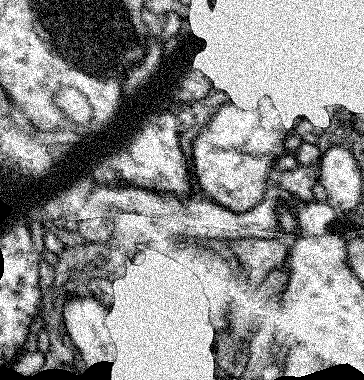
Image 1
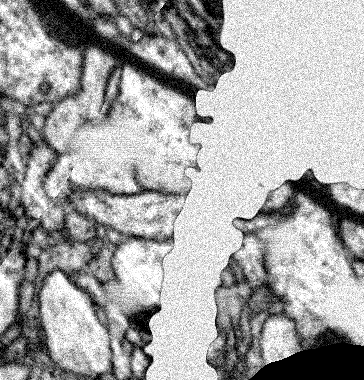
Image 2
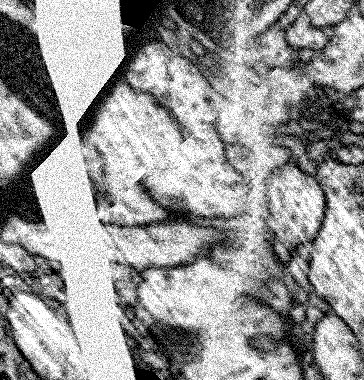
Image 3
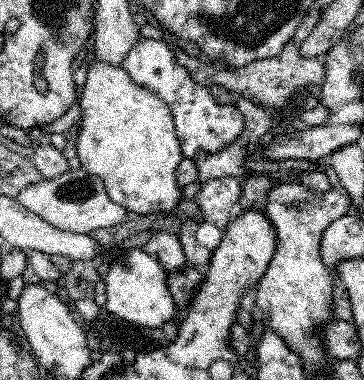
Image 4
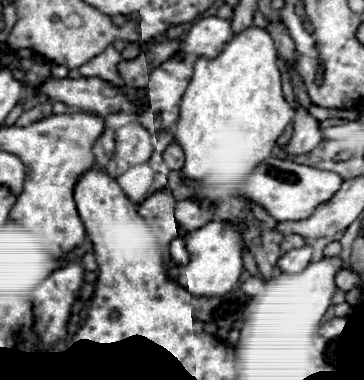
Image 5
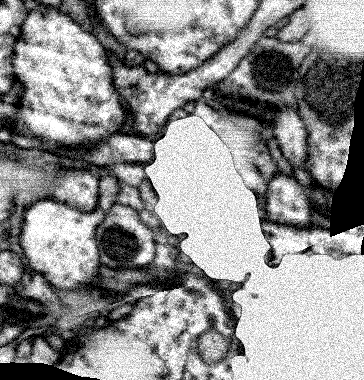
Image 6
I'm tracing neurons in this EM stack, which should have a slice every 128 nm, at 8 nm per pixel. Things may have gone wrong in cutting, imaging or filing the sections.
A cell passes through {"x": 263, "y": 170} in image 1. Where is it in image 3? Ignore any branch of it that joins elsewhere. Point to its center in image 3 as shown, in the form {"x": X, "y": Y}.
{"x": 298, "y": 205}

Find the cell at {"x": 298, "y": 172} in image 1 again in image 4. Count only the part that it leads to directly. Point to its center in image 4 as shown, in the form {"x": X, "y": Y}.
{"x": 313, "y": 180}

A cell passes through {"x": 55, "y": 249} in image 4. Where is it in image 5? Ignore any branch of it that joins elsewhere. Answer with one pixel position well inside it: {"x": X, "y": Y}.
{"x": 335, "y": 216}

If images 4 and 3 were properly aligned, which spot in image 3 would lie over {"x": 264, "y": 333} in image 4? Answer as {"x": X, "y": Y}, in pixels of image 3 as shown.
{"x": 318, "y": 303}

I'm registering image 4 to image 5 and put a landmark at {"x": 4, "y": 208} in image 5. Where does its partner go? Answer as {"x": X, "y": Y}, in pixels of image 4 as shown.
{"x": 336, "y": 271}

